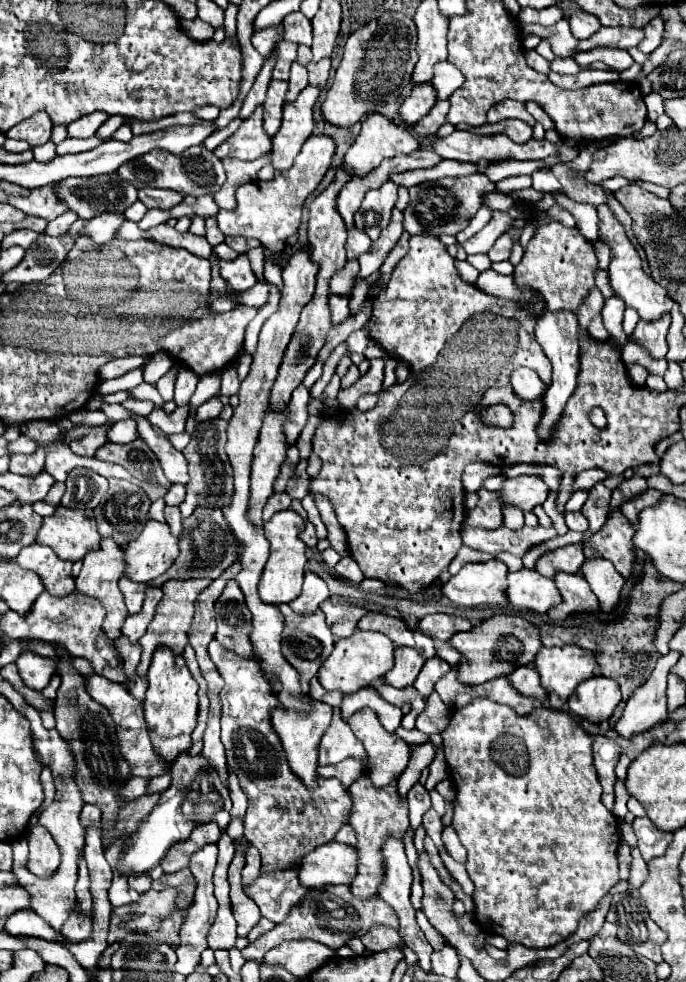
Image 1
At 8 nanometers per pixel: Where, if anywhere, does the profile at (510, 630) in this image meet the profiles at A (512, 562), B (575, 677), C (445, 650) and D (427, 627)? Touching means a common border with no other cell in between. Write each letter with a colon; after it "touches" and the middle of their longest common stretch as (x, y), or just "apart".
A: apart
B: touches (536, 654)
C: touches (458, 651)
D: touches (460, 632)

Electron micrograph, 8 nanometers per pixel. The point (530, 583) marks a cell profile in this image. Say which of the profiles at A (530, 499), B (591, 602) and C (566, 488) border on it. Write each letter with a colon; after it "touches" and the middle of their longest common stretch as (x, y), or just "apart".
A: apart
B: touches (558, 593)
C: apart

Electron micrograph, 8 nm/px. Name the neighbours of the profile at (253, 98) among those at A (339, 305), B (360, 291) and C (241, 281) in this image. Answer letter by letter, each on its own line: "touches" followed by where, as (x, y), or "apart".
A: apart
B: apart
C: apart

